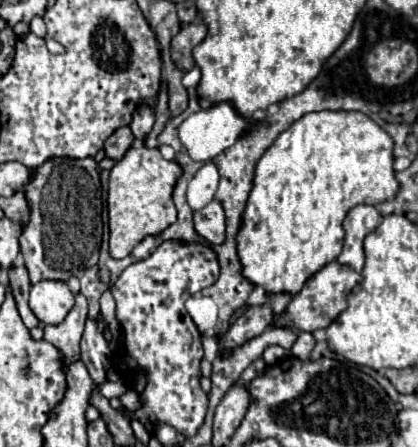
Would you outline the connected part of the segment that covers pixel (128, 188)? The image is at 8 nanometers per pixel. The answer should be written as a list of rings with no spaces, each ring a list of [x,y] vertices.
[[[144,145],[130,147],[112,171],[108,187],[108,217],[110,217],[110,255],[124,259],[148,235],[160,235],[176,221],[176,207],[172,203],[172,189],[182,169],[174,161],[164,161],[158,149]]]

